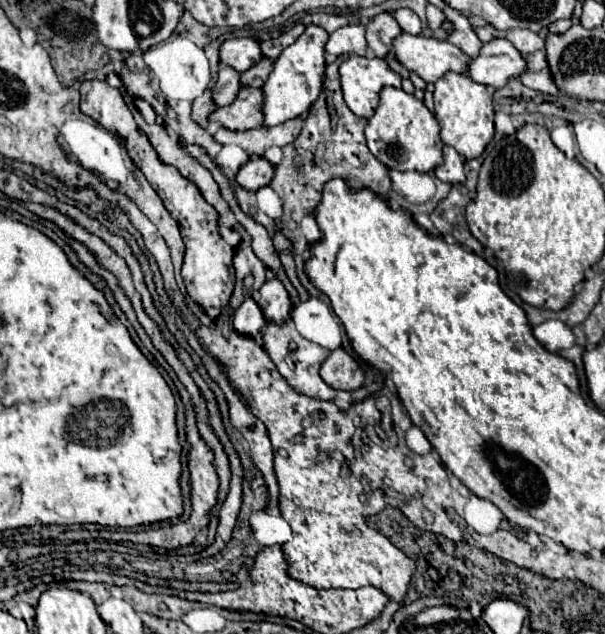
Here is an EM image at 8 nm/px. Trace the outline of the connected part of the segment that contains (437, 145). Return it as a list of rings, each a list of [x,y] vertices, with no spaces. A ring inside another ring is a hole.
[[[383,87],[375,115],[367,121],[365,139],[369,151],[389,169],[397,171],[431,171],[443,163],[443,141],[439,139],[439,123],[427,105],[415,95],[397,87]]]

